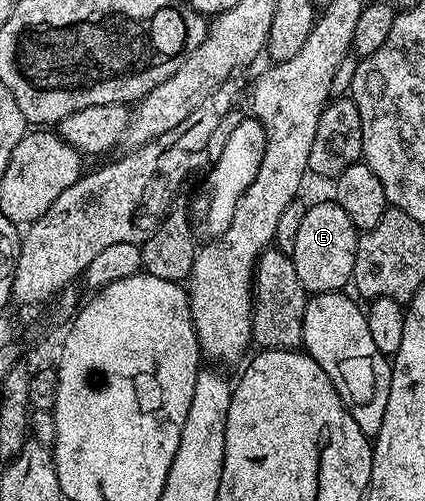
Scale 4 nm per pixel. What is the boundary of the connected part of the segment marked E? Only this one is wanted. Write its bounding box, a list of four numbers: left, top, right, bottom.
[292,199,359,293]

